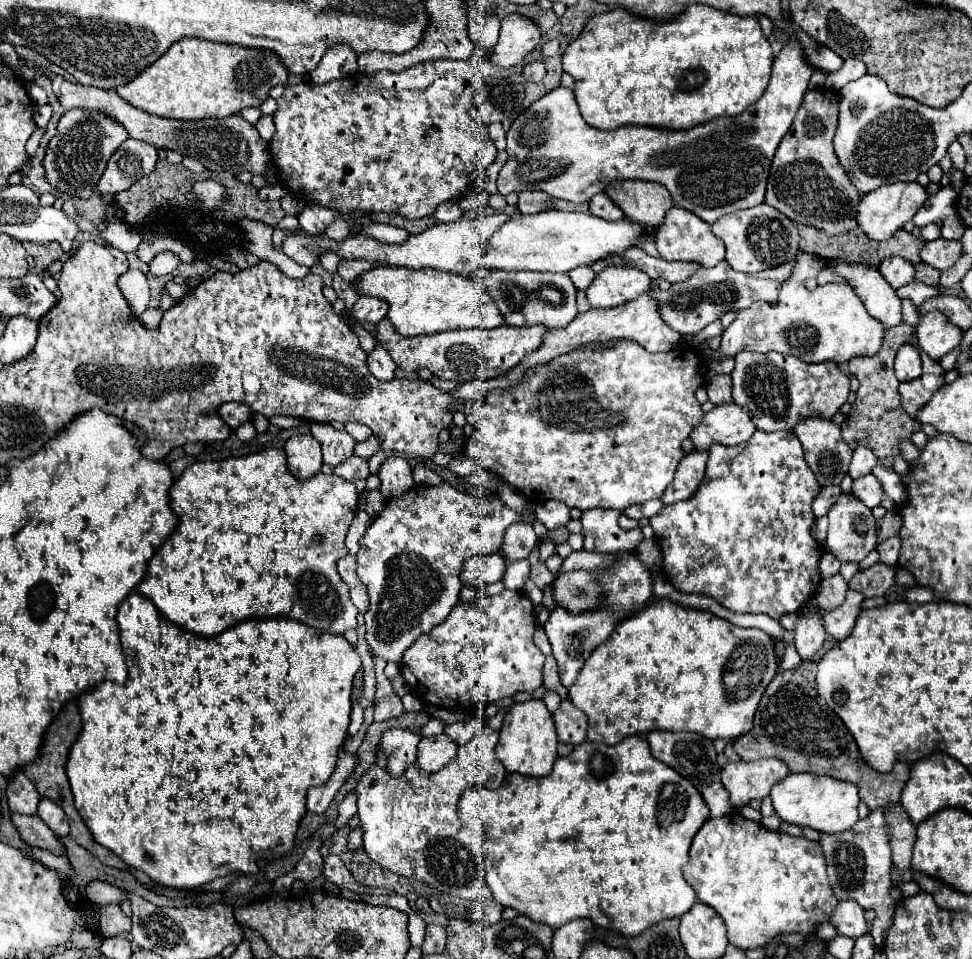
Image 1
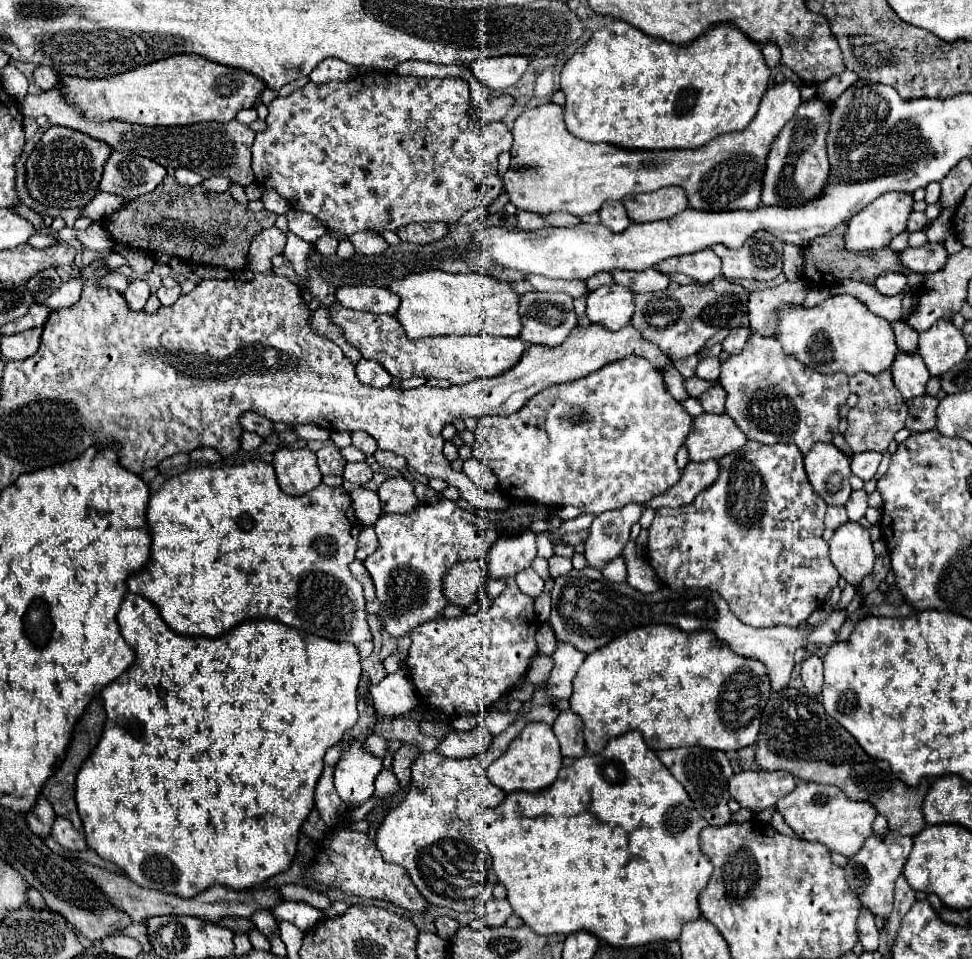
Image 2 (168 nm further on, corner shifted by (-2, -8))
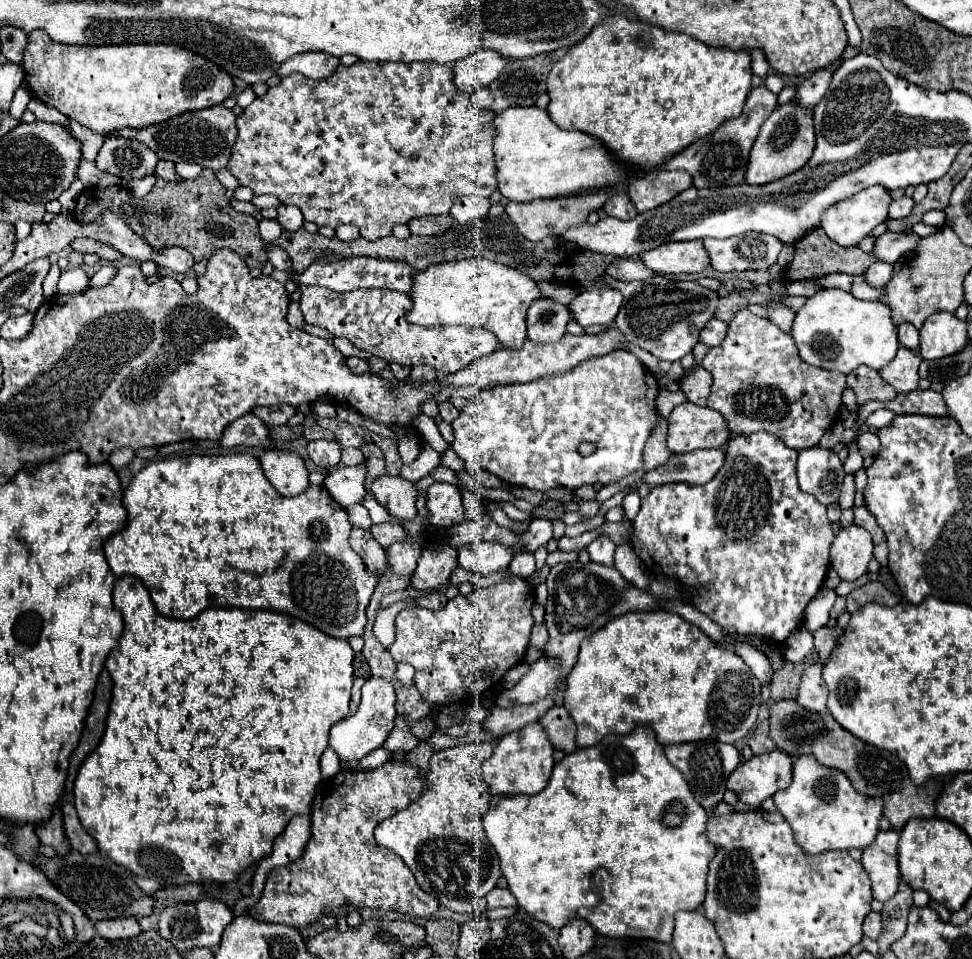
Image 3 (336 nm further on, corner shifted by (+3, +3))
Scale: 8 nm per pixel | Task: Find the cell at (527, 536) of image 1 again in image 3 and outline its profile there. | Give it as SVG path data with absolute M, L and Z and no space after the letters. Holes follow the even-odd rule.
M473 542L457 548L459 566L481 576L505 570L505 562L511 562L511 558L511 548L499 542Z

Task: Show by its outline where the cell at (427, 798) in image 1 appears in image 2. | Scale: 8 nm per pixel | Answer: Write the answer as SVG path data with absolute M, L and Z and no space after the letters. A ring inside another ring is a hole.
M552 703L534 707L524 719L518 719L504 733L496 735L490 749L482 755L468 759L446 759L438 753L422 751L410 771L408 795L388 811L384 823L376 831L376 847L382 851L384 861L402 865L422 897L438 907L450 907L454 911L472 911L476 905L492 899L496 875L492 871L492 857L484 845L472 845L470 819L488 809L498 807L504 799L504 791L494 787L486 777L486 769L508 747L508 743L520 733L528 721L544 721L552 725L558 717L558 707Z

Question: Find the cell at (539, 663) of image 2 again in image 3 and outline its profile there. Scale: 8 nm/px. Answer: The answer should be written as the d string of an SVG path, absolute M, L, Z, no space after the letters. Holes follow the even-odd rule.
M533 624L533 632L531 632L531 644L537 648L543 648L547 640L547 628L545 624Z

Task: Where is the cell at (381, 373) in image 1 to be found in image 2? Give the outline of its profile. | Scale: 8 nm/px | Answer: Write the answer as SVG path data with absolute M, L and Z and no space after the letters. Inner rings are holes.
M360 359L356 363L356 375L364 385L370 387L388 387L392 381L392 375L386 369L382 369L376 361L370 359Z

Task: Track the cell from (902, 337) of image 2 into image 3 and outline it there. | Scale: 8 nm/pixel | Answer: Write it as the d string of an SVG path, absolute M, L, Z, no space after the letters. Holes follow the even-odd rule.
M901 324L899 328L897 328L897 332L899 332L899 342L901 342L901 346L905 346L905 348L911 348L911 350L919 350L919 330L915 328L915 326L911 326L911 324Z

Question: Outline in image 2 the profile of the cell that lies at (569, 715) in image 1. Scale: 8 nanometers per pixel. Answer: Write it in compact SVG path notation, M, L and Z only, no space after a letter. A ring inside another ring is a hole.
M560 711L558 719L554 721L554 733L560 741L562 755L564 757L584 757L586 747L584 747L584 723L574 711Z

